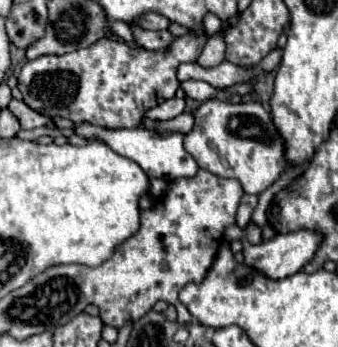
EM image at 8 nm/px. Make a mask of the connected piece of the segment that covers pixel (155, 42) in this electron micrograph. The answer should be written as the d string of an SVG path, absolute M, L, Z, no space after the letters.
M132 27L136 43L150 51L162 51L172 43L170 31L144 31L140 27Z

